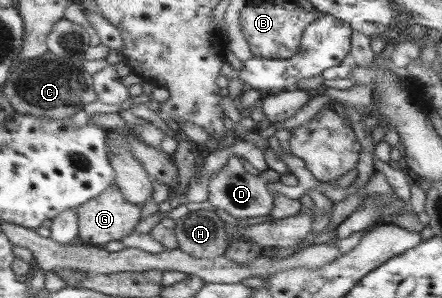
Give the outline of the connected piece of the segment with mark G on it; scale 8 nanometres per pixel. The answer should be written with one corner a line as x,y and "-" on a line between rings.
115,186
106,187
100,195
89,199
86,203
75,207
77,217
76,242
86,246
102,247
108,241
118,241
121,237
133,232
140,221
140,206
132,205
122,197
120,190

